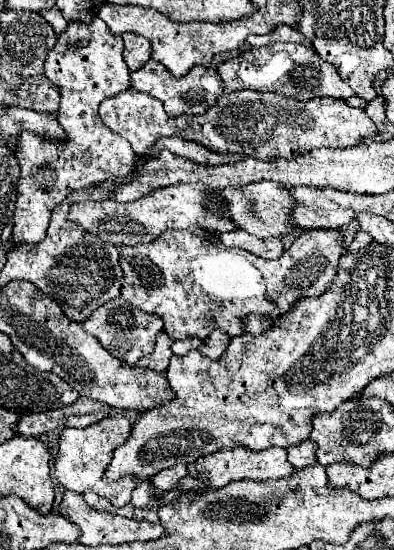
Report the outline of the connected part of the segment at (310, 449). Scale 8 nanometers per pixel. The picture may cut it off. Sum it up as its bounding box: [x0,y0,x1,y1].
[288,441,316,469]

